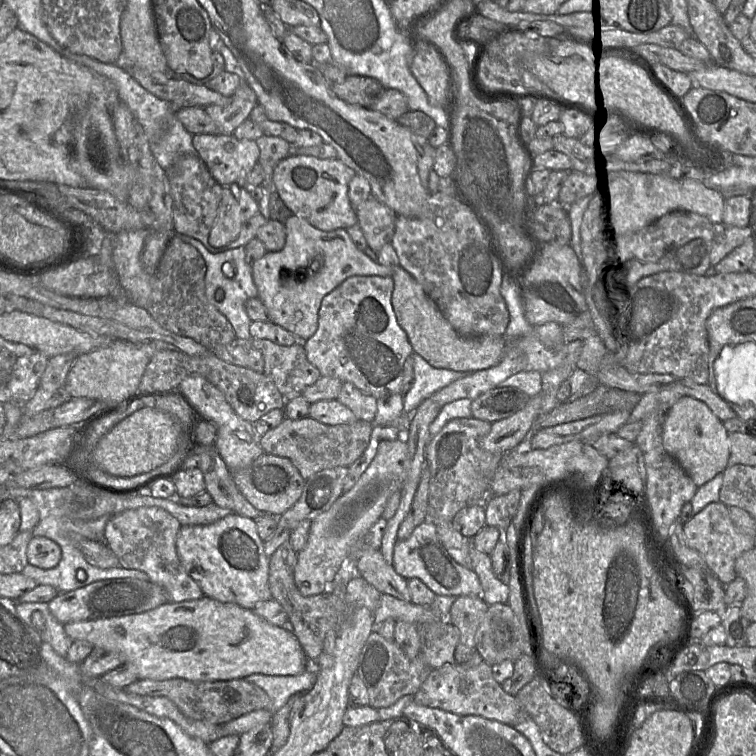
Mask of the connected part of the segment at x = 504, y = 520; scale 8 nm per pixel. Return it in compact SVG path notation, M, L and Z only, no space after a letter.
M514 489L504 495L493 495L485 501L486 522L504 531L515 516L521 497L521 489Z

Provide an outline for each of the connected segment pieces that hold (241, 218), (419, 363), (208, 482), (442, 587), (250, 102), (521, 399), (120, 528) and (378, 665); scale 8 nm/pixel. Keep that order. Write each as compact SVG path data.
M236 184L223 187L218 215L209 235L209 243L216 249L235 241L245 222L261 212L261 206L245 187Z
M415 352L412 353L412 357L414 361L414 381L409 391L403 395L404 413L415 410L424 399L429 398L441 388L475 372L435 368Z
M214 446L200 455L198 468L203 474L206 491L217 506L251 519L269 515L254 508L239 492Z
M429 519L417 526L409 538L397 540L392 565L399 575L406 579L420 579L436 595L482 597L478 575L474 570L460 565L449 555L437 536L435 524Z
M242 80L228 105L210 105L205 110L217 125L219 134L232 135L243 122L250 119L256 105L258 100L255 92L245 80Z
M495 387L472 400L472 417L493 423L520 411L529 399L526 393L515 387Z
M152 506L152 507L139 507L139 508L135 508L135 509L128 509L128 510L119 512L119 513L108 518L106 526L105 526L105 530L104 530L104 542L117 556L117 558L119 560L119 564L122 568L140 570L148 575L149 580L151 582L164 588L169 596L170 603L189 601L189 600L197 600L197 599L202 598L204 596L204 594L203 594L202 590L200 589L200 587L198 586L198 584L185 571L184 567L182 566L182 564L179 560L179 557L178 557L177 551L176 551L176 538L177 538L178 532L179 532L181 526L182 525L178 522L178 520L176 518L174 518L167 511L165 511L164 509L159 508L159 507Z
M373 631L361 650L356 674L367 688L369 705L377 710L393 705L405 695L415 695L431 670L421 654L409 659L395 641L386 640Z

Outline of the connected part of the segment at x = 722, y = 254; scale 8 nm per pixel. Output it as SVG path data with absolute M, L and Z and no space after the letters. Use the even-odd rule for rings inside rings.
M723 222L714 225L713 246L710 254L711 266L716 266L734 249L741 246L748 238L754 237L749 226L735 227Z

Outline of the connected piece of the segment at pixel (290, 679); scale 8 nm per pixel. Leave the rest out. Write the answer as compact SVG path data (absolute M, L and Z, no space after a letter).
M314 665L299 675L279 676L252 674L244 678L246 681L256 684L266 692L272 701L272 714L276 713L288 699L296 693L306 693L316 681Z

